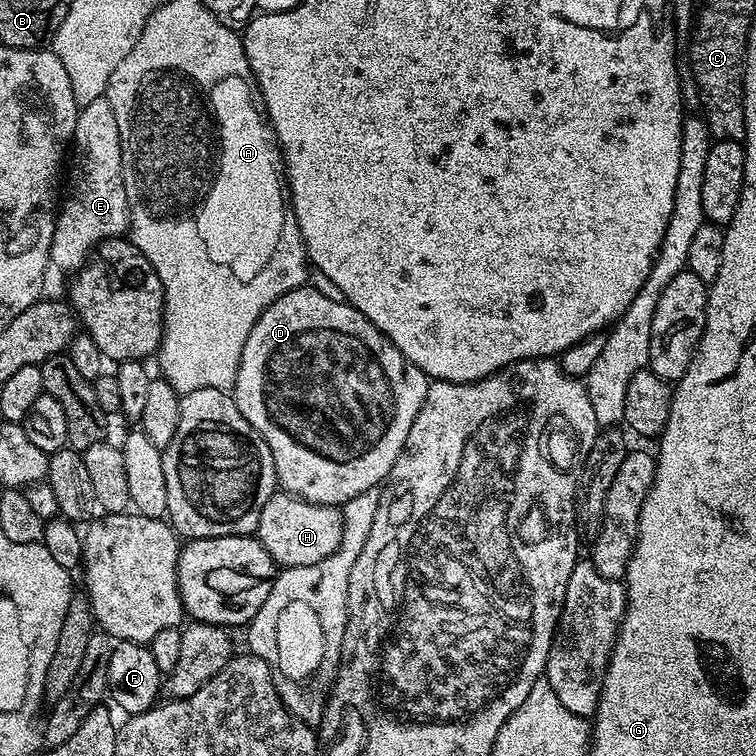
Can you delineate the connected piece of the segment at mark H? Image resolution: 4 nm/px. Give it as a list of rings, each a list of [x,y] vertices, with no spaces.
[[[278,490],[262,506],[262,518],[254,533],[261,546],[270,554],[270,558],[281,569],[298,566],[314,566],[338,550],[344,533],[344,513],[339,507],[330,504],[311,504],[301,496],[290,496]]]

